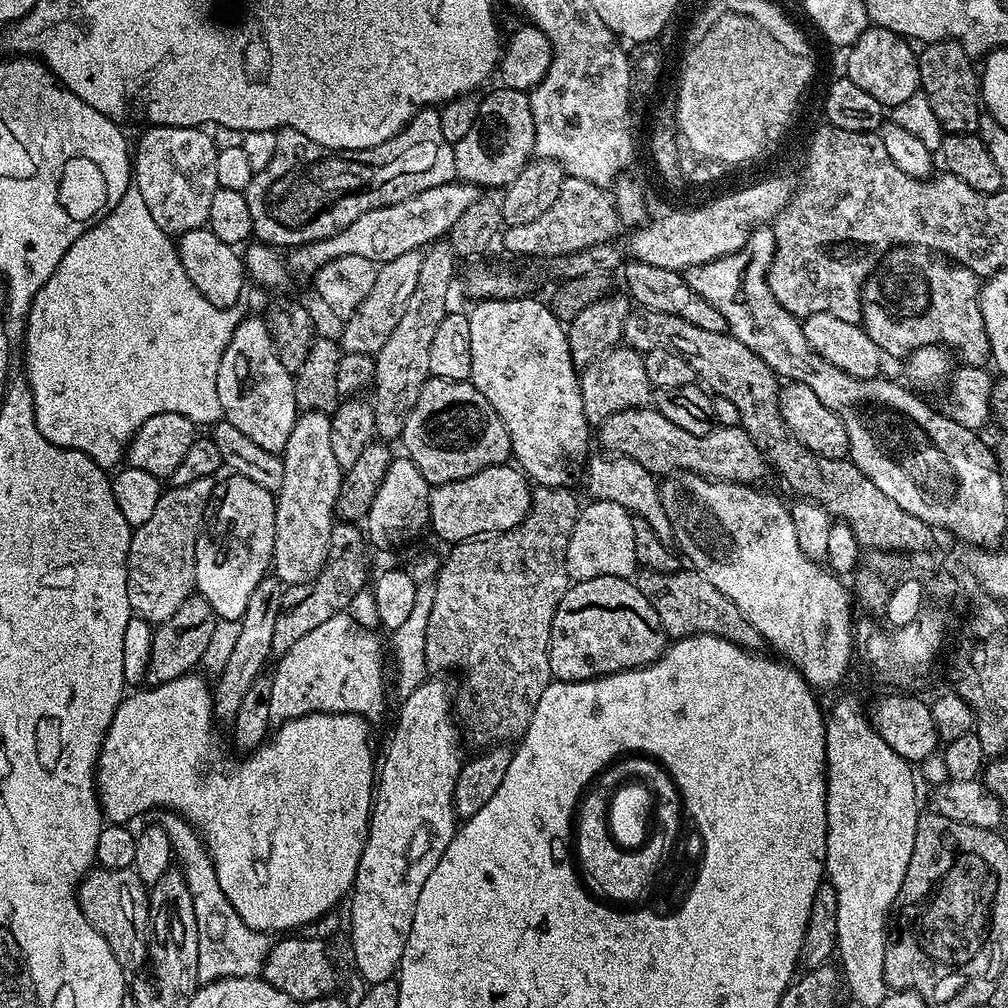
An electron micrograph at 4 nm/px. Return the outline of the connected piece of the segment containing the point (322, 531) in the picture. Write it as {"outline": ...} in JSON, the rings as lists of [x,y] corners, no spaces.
{"outline":[[[301,411],[282,453],[284,473],[276,496],[276,533],[272,563],[281,584],[304,584],[320,573],[328,557],[328,543],[340,489],[342,469],[330,446],[332,417],[326,412]]]}

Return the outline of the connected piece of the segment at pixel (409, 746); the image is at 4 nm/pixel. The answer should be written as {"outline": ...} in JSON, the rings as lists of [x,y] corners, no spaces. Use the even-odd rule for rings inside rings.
{"outline":[[[428,678],[424,681],[423,684],[420,684],[413,693],[410,693],[407,697],[402,700],[400,705],[400,717],[396,720],[396,729],[392,732],[392,741],[388,744],[388,753],[385,754],[384,760],[382,756],[382,763],[378,768],[378,783],[374,788],[374,803],[372,805],[372,819],[368,822],[368,841],[366,842],[366,846],[362,850],[362,858],[358,862],[358,874],[356,875],[356,881],[352,884],[352,890],[350,893],[350,901],[352,900],[352,909],[348,912],[348,924],[352,927],[352,960],[356,963],[356,968],[360,971],[360,976],[362,979],[366,980],[369,985],[385,982],[386,979],[393,978],[397,975],[400,959],[402,958],[402,954],[404,953],[404,947],[406,946],[406,942],[410,938],[410,926],[414,922],[414,910],[418,906],[418,894],[422,894],[422,886],[426,886],[426,878],[430,878],[430,873],[434,871],[434,866],[438,866],[438,858],[442,858],[442,854],[446,854],[446,846],[450,846],[450,842],[456,836],[456,830],[458,827],[458,817],[456,815],[456,811],[454,810],[454,786],[456,785],[456,779],[458,778],[458,774],[460,773],[460,765],[462,763],[462,755],[460,756],[460,744],[456,741],[456,728],[452,725],[452,716],[454,717],[454,708],[450,703],[450,696],[448,700],[448,688],[443,684],[443,679],[440,678]]]}

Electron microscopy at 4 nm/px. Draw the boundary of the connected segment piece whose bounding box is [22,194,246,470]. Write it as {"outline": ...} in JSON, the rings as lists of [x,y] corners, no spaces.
{"outline":[[[129,194],[106,214],[92,228],[84,231],[84,236],[70,246],[70,250],[58,262],[54,274],[50,274],[50,282],[38,290],[38,294],[32,300],[32,305],[24,322],[24,372],[28,389],[32,391],[34,414],[38,430],[46,439],[59,448],[73,448],[82,454],[86,454],[94,463],[105,470],[112,470],[121,463],[122,453],[126,445],[132,439],[142,422],[146,418],[154,418],[154,414],[182,414],[190,418],[197,426],[211,426],[224,416],[222,406],[218,402],[218,366],[222,362],[222,354],[234,334],[234,330],[245,319],[246,312],[243,307],[212,308],[204,310],[200,316],[200,308],[204,304],[202,294],[198,294],[198,286],[190,282],[186,270],[182,270],[179,251],[174,250],[174,240],[171,235],[165,234],[154,222],[152,211],[146,206],[143,195]]]}

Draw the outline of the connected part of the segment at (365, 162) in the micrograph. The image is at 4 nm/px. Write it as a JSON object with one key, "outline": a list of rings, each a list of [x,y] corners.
{"outline":[[[432,106],[420,109],[394,138],[382,142],[382,146],[366,150],[333,150],[306,138],[306,134],[301,132],[292,132],[290,138],[292,140],[277,139],[274,158],[270,158],[264,170],[253,175],[252,181],[243,191],[250,206],[255,239],[284,250],[330,238],[346,230],[354,218],[362,218],[366,210],[394,206],[394,202],[414,198],[414,194],[422,194],[422,190],[430,190],[430,186],[450,184],[457,179],[454,145],[446,142],[446,134],[442,134],[440,112]]]}

